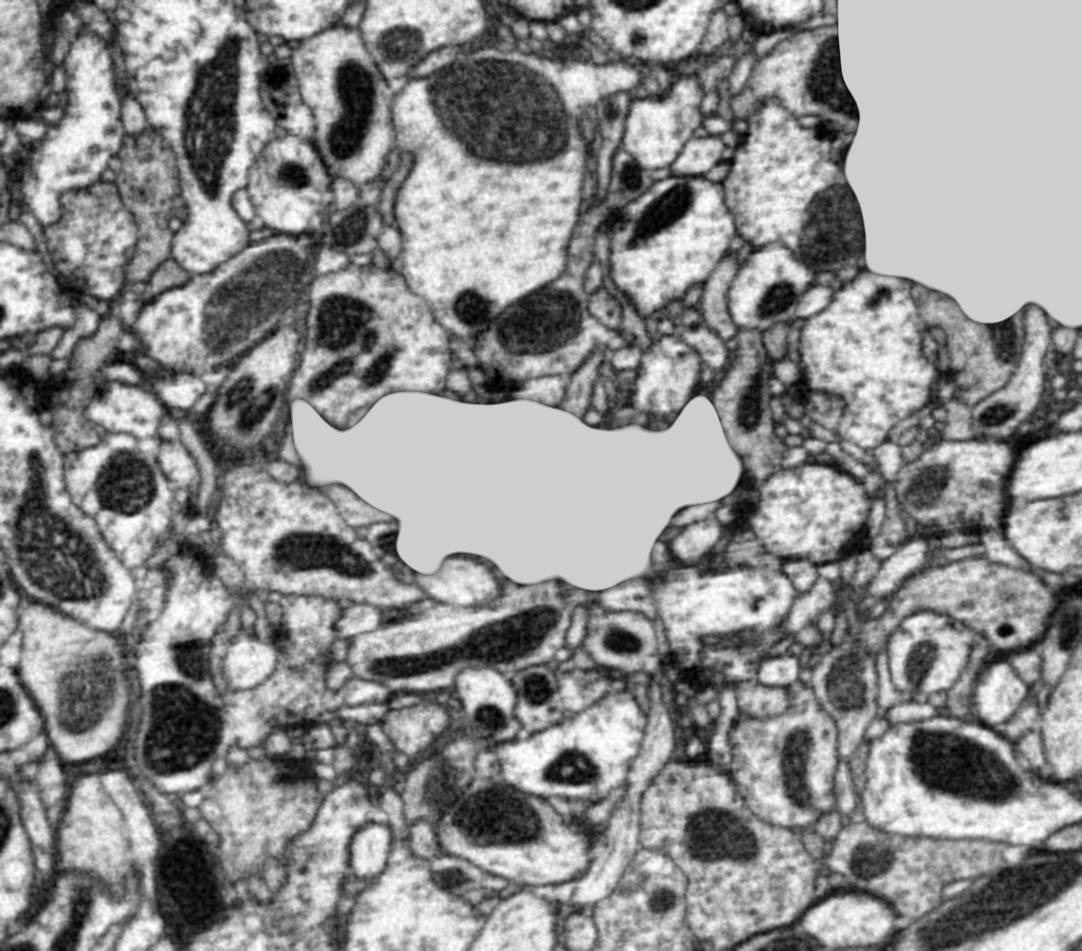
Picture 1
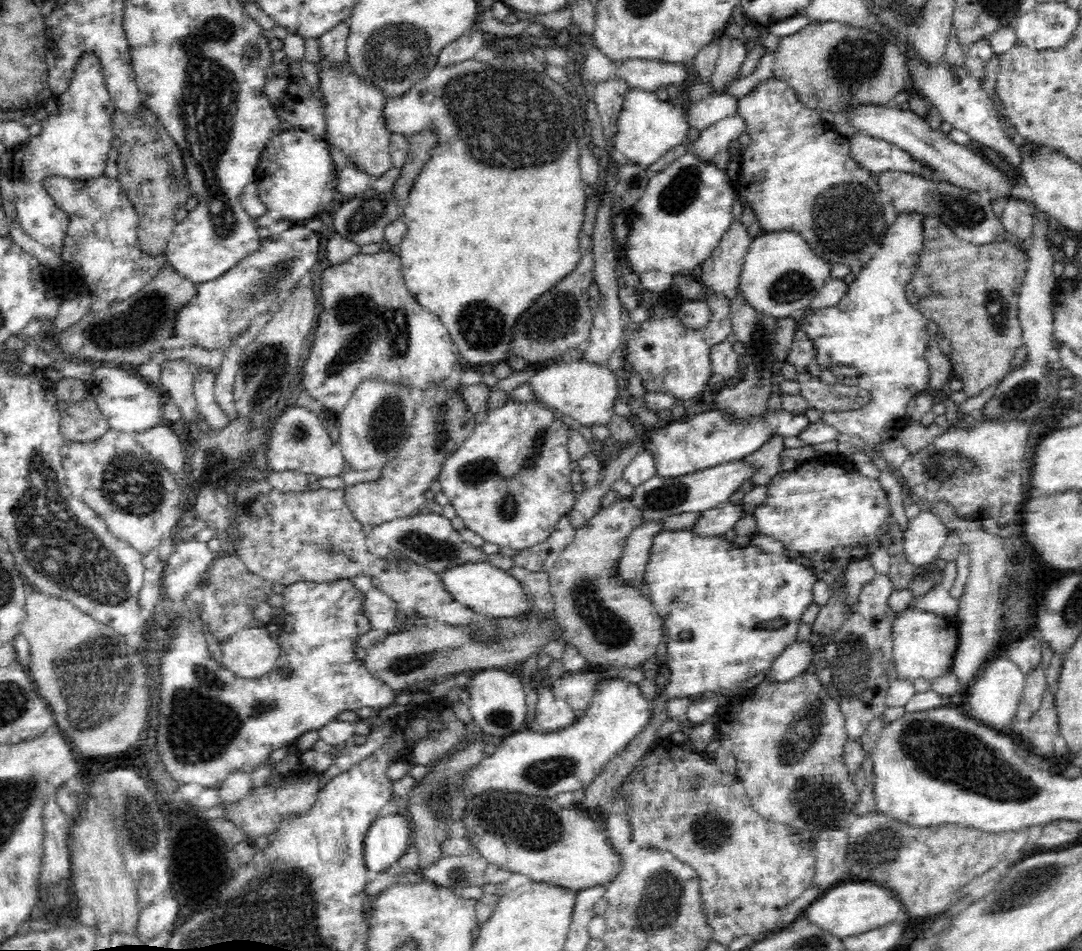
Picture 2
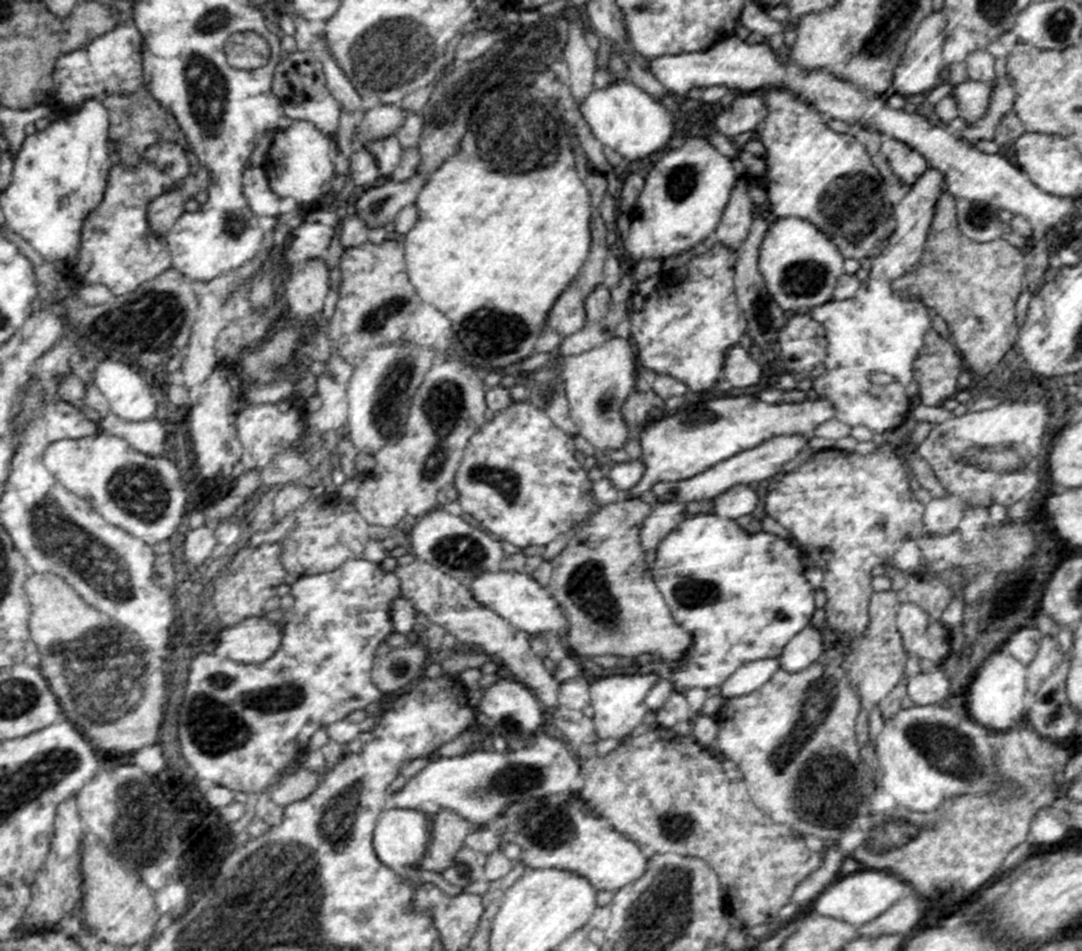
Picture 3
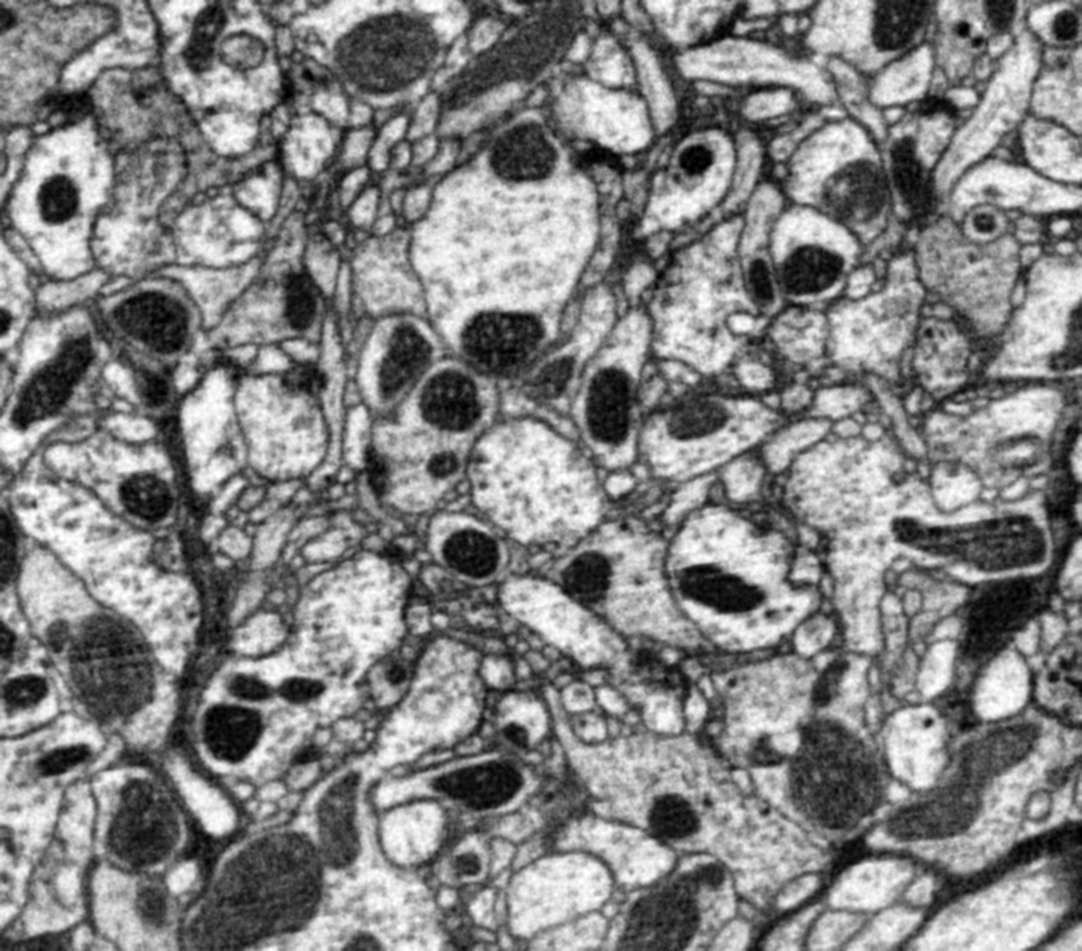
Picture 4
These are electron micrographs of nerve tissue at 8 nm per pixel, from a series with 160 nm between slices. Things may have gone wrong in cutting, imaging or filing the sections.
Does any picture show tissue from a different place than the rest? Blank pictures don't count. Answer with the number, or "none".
none

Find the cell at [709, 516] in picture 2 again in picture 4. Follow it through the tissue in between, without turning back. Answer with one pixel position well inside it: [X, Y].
[742, 478]

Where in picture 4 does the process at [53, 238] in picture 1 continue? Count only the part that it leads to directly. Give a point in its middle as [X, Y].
[128, 240]

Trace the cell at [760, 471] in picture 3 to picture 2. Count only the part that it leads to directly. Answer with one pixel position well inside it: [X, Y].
[659, 497]

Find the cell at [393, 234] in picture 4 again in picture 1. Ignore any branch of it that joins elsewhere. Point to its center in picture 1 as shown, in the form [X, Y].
[369, 341]

